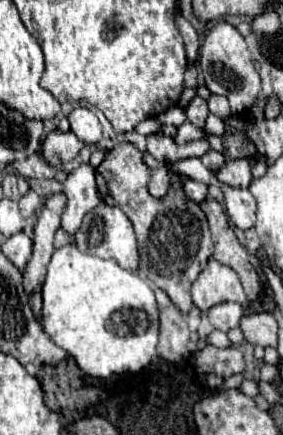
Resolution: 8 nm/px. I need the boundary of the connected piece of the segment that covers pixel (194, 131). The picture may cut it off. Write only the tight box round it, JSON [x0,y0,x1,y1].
[176,122,223,150]

